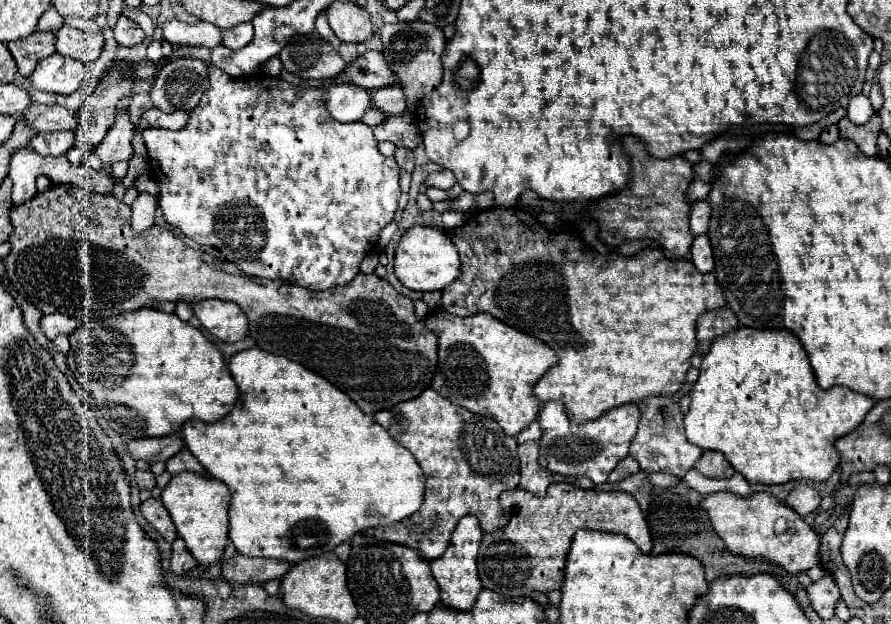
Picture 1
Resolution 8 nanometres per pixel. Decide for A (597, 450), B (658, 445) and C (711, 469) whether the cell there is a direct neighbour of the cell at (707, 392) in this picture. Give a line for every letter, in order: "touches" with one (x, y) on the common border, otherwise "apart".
A: apart
B: touches (687, 438)
C: touches (723, 457)

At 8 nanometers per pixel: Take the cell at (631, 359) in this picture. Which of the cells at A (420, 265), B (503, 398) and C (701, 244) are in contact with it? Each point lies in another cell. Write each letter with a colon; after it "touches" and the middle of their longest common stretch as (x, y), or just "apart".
A: touches (459, 261)
B: touches (518, 330)
C: touches (697, 268)

